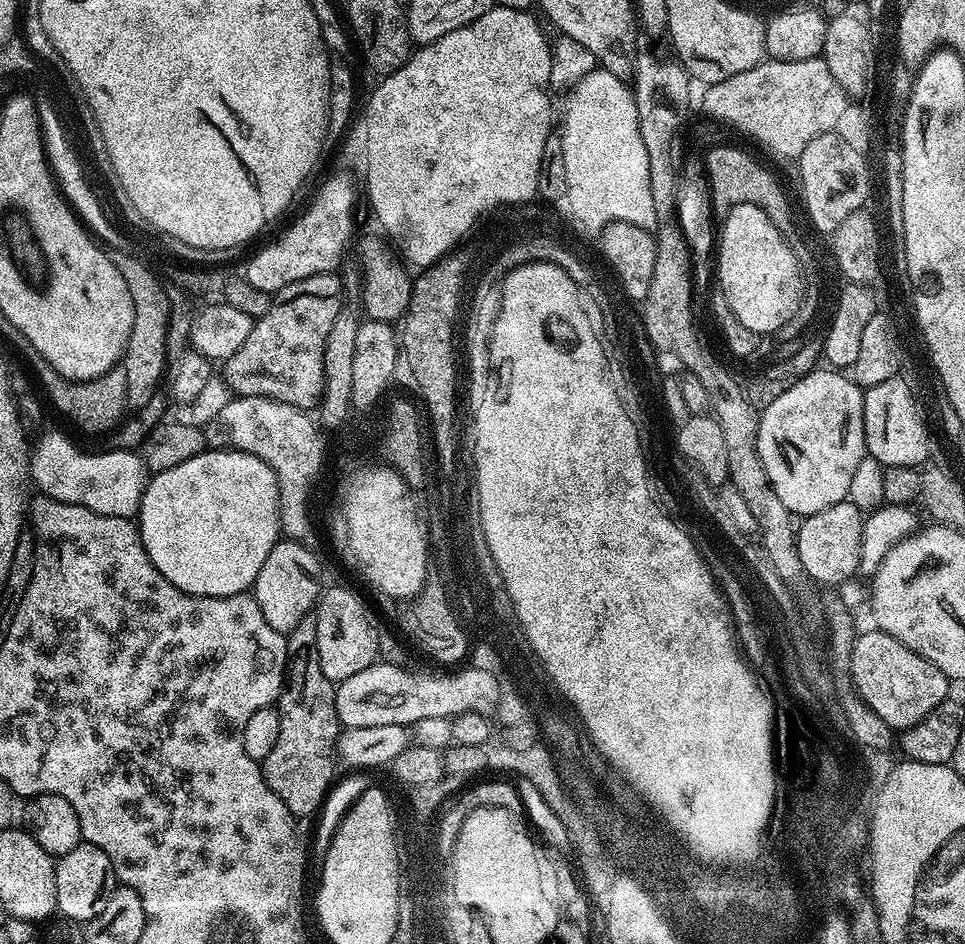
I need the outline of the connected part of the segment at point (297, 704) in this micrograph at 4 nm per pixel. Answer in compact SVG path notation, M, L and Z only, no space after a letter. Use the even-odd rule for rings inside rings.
M309 614L302 618L302 622L298 622L298 626L294 626L294 630L287 633L286 639L288 662L284 673L284 686L280 689L274 705L278 714L278 739L274 750L270 750L270 754L266 754L262 761L262 771L264 781L270 786L270 790L274 790L274 794L278 794L278 798L282 798L292 817L315 817L334 784L332 762L334 764L336 741L342 731L342 725L336 713L336 690L333 681L328 680L326 674L322 674L322 666L318 662L318 626L315 615Z

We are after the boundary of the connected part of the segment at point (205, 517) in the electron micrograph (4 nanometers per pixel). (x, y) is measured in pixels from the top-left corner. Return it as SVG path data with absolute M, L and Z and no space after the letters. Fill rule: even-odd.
M202 451L194 458L190 458L190 462L182 462L182 466L174 466L174 470L162 470L155 473L145 483L138 513L138 527L142 546L146 550L150 562L154 562L157 570L178 590L188 592L192 596L233 596L239 592L247 593L255 585L258 570L262 570L262 562L266 562L266 554L270 554L270 550L282 536L280 531L280 495L277 490L276 475L257 456L251 456L245 452Z

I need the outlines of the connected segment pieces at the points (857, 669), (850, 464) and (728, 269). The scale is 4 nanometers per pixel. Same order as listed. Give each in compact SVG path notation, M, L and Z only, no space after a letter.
M879 630L861 631L852 643L851 687L893 730L903 730L922 722L926 714L948 699L949 679L934 662L914 654L902 642Z
M828 366L817 367L816 371L806 374L801 380L791 381L783 390L768 404L768 409L760 412L760 429L758 430L758 454L762 458L762 466L766 466L766 474L774 486L774 494L782 498L782 506L786 510L795 514L797 517L813 516L822 510L826 510L835 504L841 504L843 500L848 499L850 490L850 477L854 474L854 469L858 462L866 454L864 446L864 392L853 382L851 375L845 374L840 370L833 370Z
M738 205L730 208L727 216L723 217L721 227L718 232L718 256L720 252L720 284L719 291L724 293L726 303L730 310L755 334L773 334L784 324L790 322L790 318L795 316L792 313L796 309L796 292L800 289L800 280L796 280L796 264L792 264L792 256L788 256L788 248L780 244L780 236L772 232L772 224L765 219L763 212L756 212L756 208L739 208Z

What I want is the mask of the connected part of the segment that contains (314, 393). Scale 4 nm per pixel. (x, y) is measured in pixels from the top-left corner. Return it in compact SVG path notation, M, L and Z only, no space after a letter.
M320 273L310 278L290 283L282 291L275 293L276 320L280 328L260 328L254 326L250 330L250 338L234 350L229 360L223 361L222 379L236 396L261 396L277 400L282 404L293 404L301 410L312 410L321 403L324 394L323 349L334 324L335 316L339 314L342 300L339 300L342 288L333 273Z

